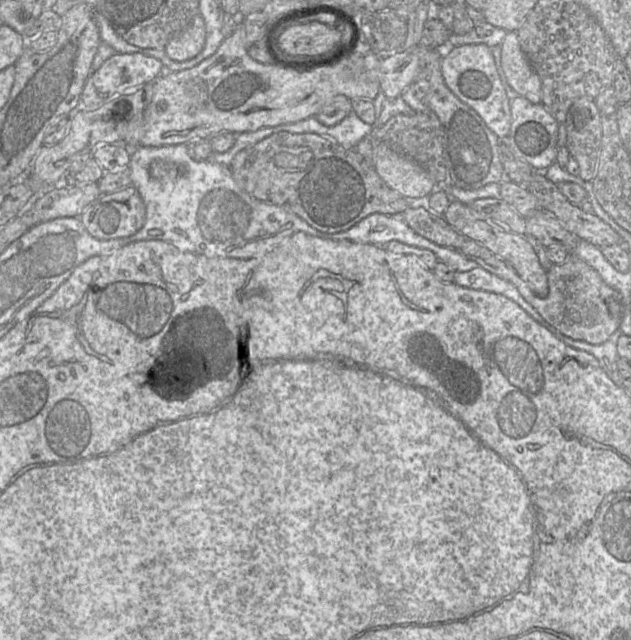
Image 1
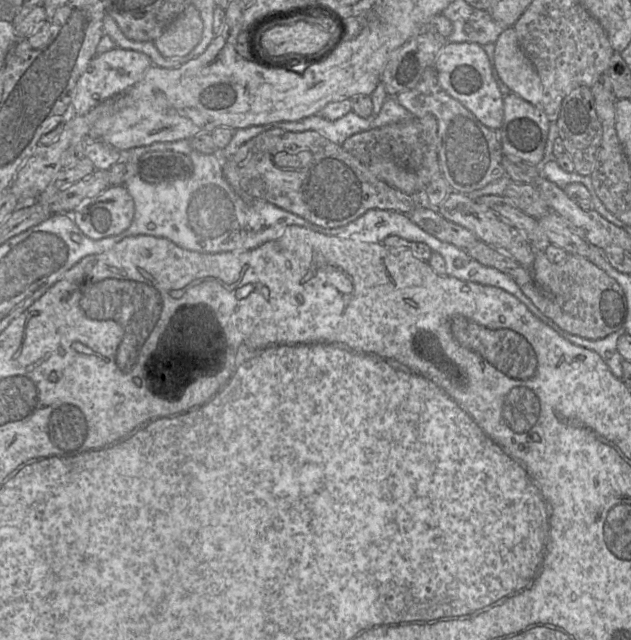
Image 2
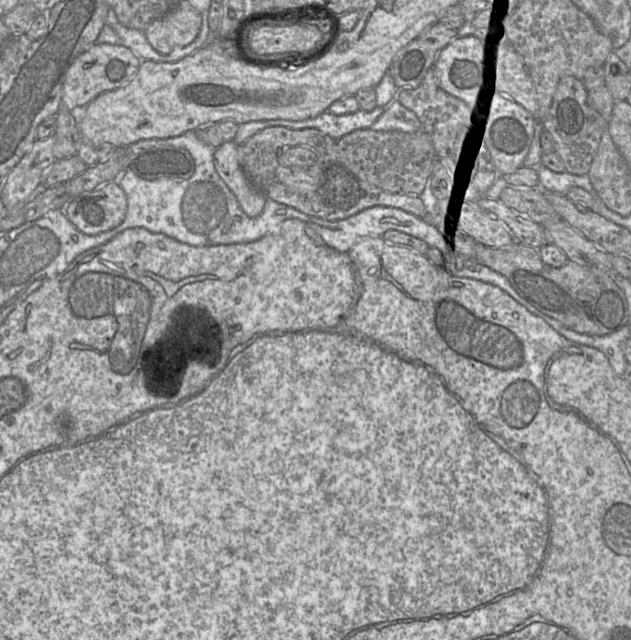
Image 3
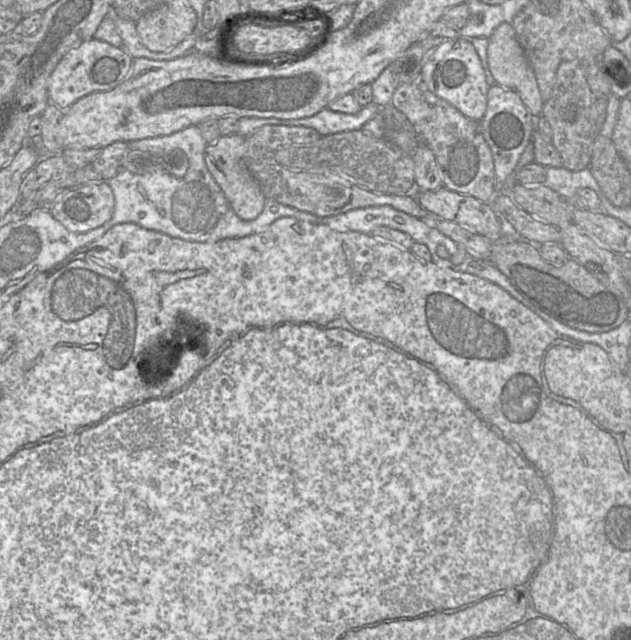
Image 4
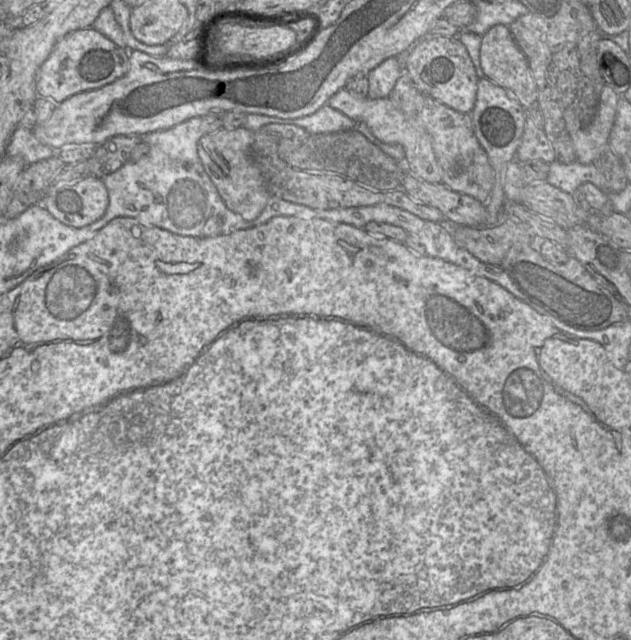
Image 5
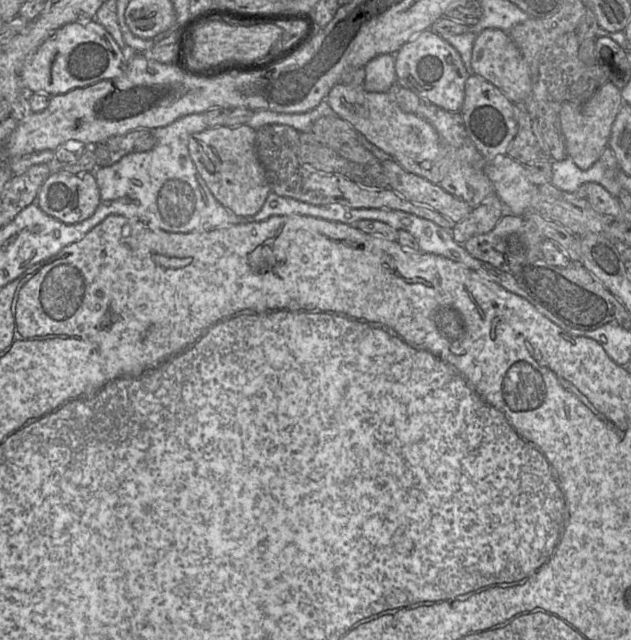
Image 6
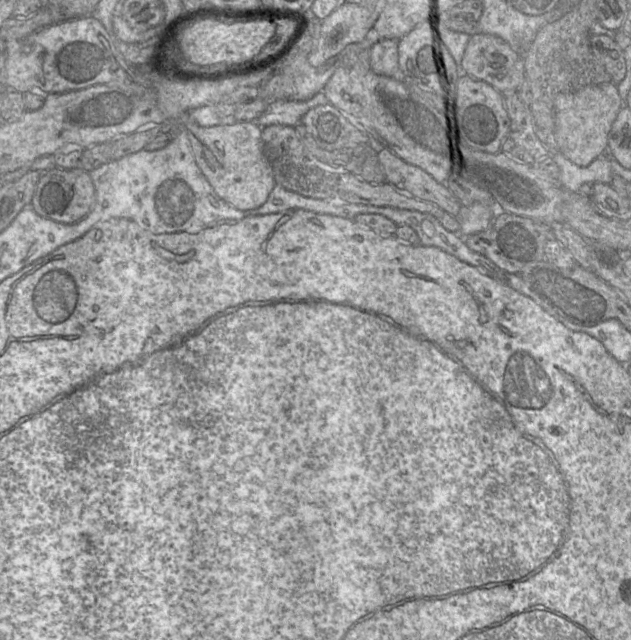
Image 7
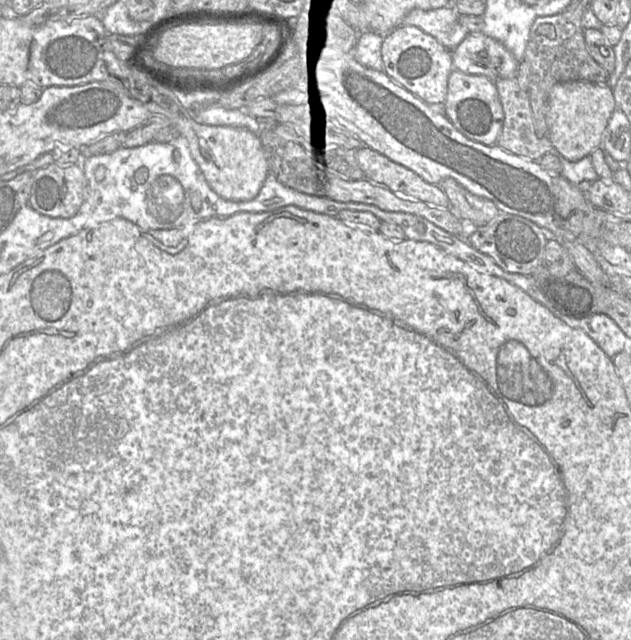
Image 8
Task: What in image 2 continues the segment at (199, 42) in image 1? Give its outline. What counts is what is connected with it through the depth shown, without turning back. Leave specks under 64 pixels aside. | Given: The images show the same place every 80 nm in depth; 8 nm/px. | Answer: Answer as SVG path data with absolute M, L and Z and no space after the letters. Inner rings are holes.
M191 3L154 41L154 45L165 57L186 56L200 42L203 27L201 15Z

